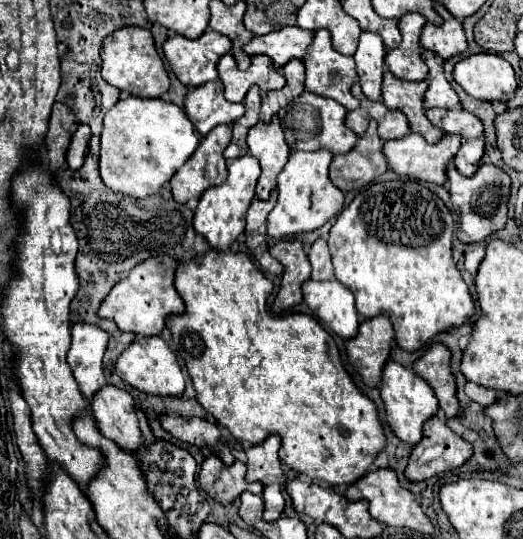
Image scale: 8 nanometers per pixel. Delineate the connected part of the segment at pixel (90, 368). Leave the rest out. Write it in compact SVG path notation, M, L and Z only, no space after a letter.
M77 323L71 331L71 349L67 363L79 383L85 399L91 399L101 387L107 385L103 375L103 353L107 349L107 333L101 327Z

